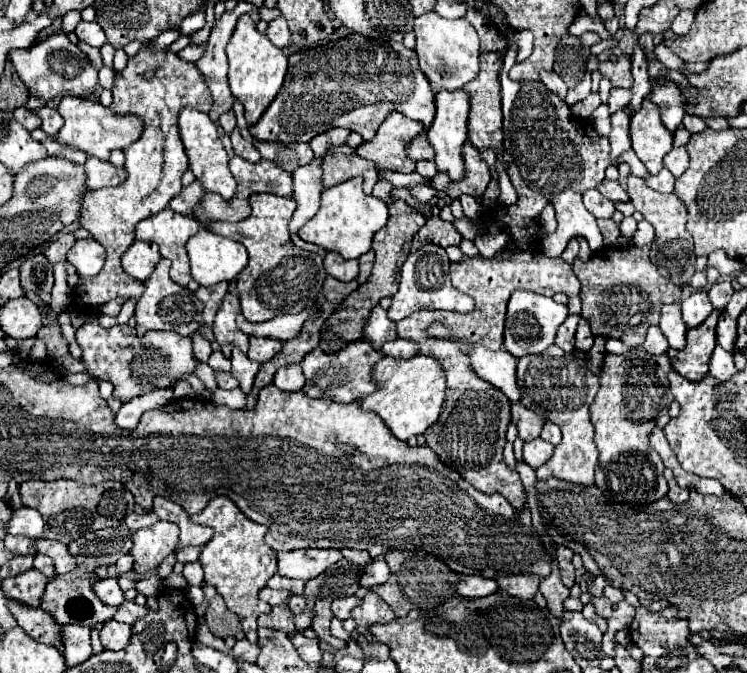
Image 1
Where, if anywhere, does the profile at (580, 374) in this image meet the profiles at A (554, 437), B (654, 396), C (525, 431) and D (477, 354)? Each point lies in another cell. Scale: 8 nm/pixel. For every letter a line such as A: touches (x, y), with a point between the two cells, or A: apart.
A: touches (559, 427)
B: touches (594, 429)
C: touches (532, 410)
D: touches (516, 381)

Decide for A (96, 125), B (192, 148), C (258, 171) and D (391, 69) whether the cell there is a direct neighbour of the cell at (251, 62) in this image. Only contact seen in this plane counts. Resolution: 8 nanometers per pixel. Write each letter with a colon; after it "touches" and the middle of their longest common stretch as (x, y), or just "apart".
A: apart
B: apart
C: apart
D: touches (276, 93)

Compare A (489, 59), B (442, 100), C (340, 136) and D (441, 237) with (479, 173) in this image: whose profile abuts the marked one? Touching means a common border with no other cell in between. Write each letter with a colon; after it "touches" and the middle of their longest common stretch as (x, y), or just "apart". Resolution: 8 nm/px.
A: touches (473, 145)
B: touches (463, 166)
C: apart
D: apart

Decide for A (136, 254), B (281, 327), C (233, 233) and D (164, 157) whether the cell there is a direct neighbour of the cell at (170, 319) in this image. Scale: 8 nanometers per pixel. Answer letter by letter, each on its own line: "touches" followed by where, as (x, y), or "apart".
A: touches (153, 270)
B: apart
C: apart
D: touches (143, 292)

